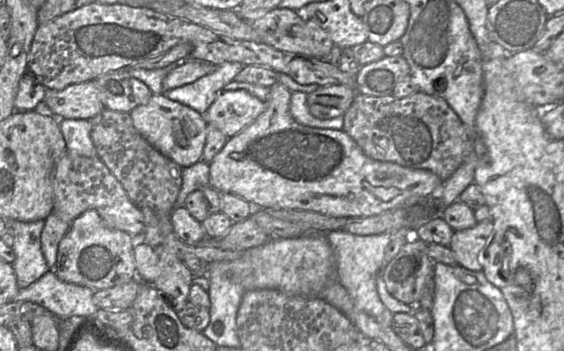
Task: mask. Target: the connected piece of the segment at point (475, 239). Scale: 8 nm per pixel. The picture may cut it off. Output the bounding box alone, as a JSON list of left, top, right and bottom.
[449,221,493,271]

